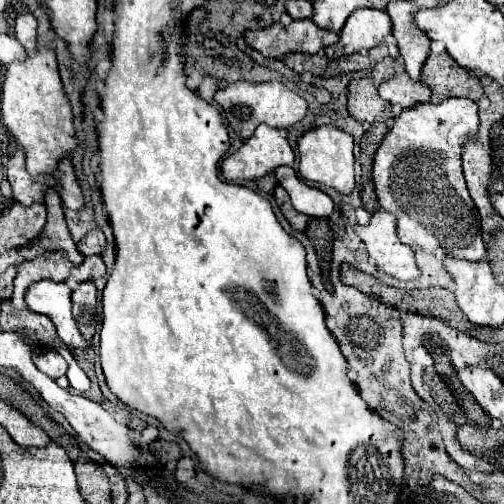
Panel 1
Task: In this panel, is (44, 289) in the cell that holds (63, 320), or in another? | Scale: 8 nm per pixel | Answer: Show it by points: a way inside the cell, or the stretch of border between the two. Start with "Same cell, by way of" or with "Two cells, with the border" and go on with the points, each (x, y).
Same cell, by way of (56, 304)

